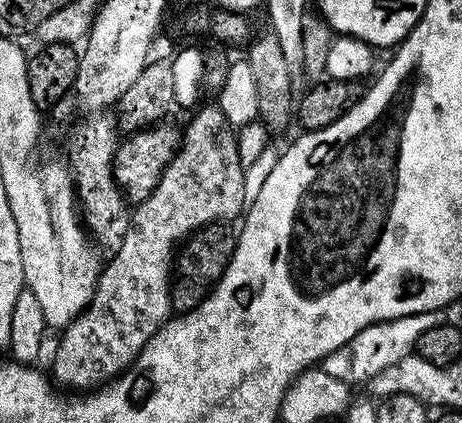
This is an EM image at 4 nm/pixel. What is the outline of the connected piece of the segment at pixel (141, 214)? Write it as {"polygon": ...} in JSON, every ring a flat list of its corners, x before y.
{"polygon":[[218,106,202,108,194,113,196,116,188,122,187,129,182,129,177,154,169,162,165,174,161,174,157,190,153,190,153,194,149,194,145,202,134,205,125,242,121,242,121,250,117,250,117,254,104,263,86,312,82,312,69,327,62,329,60,336,63,337,55,348,55,361,51,364,52,373,50,372,56,385,64,384,67,387,64,389,67,390,94,390,126,372,141,349,147,345,149,338,153,338,153,334,157,334,157,330,172,315,171,259,175,256,179,240,186,241,190,232,198,233,215,221,234,221,234,216,238,217,244,211,245,160,239,157,239,144,235,141,236,129,226,120]]}

